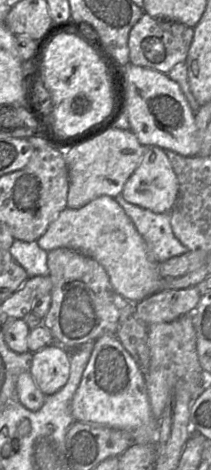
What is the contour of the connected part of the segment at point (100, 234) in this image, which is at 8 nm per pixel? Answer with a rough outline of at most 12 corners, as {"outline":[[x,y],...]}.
{"outline":[[111,196],[66,207],[37,243],[95,259],[133,303],[161,290],[159,263]]}

